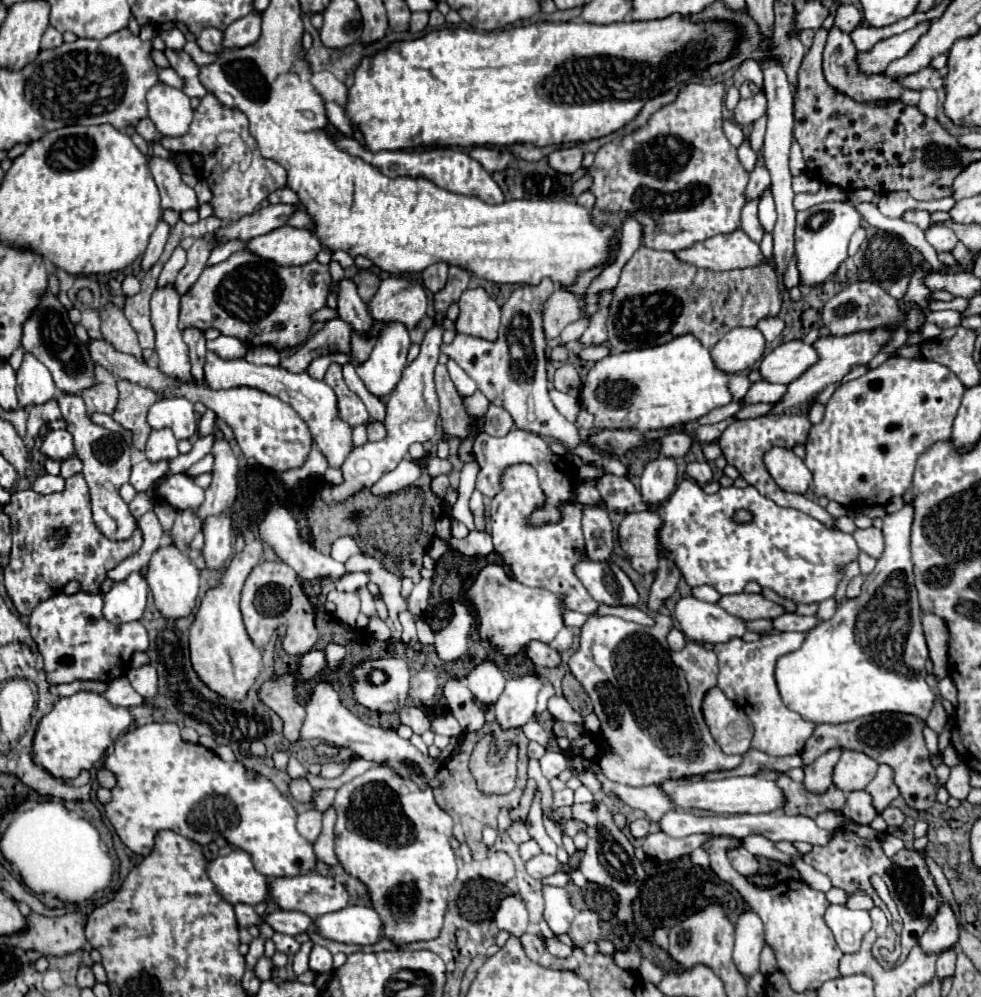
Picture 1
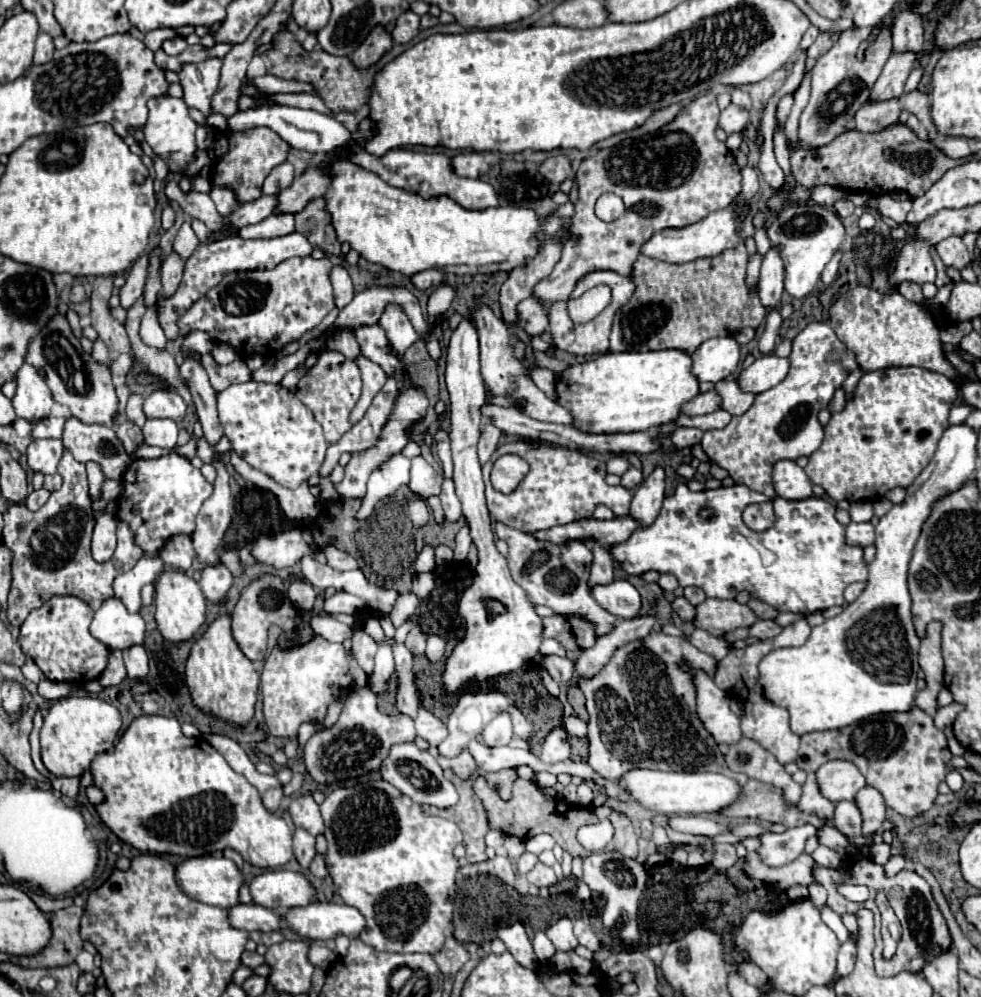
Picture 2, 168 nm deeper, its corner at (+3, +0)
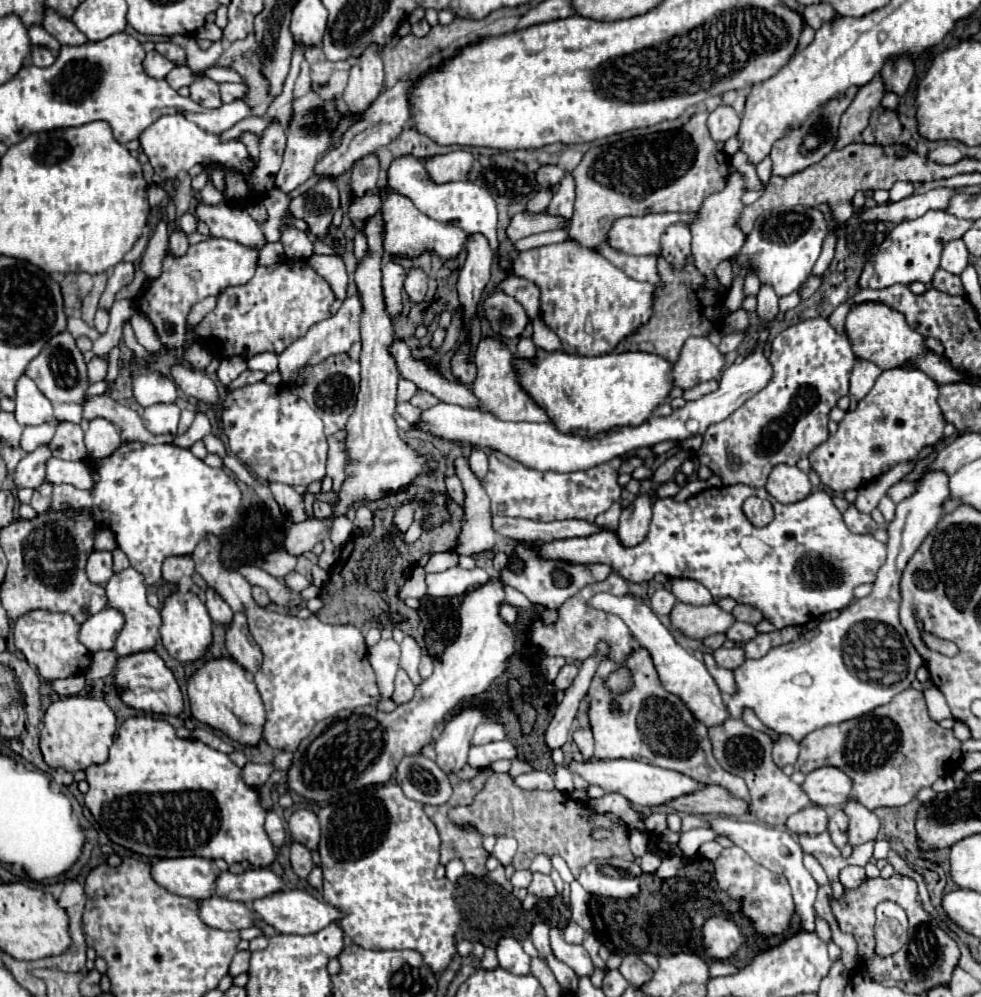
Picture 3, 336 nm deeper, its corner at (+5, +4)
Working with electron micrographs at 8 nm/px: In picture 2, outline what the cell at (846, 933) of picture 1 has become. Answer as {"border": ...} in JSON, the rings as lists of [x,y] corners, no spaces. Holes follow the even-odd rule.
{"border":[[[849,939],[847,943],[841,945],[839,949],[839,959],[837,959],[837,971],[835,971],[835,979],[841,979],[841,977],[847,977],[851,971],[853,971],[853,965],[855,965],[855,943]]]}

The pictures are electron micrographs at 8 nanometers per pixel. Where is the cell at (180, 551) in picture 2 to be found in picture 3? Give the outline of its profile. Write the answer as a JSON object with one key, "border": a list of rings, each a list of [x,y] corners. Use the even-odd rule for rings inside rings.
{"border":[[[167,557],[163,563],[163,579],[169,583],[177,583],[183,575],[191,575],[195,571],[195,563],[191,557]]]}

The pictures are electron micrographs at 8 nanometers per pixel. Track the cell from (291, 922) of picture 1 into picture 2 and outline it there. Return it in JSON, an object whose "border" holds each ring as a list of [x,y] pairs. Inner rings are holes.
{"border":[[[237,903],[227,909],[227,915],[229,915],[229,923],[235,929],[243,929],[243,931],[263,931],[263,933],[277,931],[281,923],[281,917],[275,911],[255,903],[249,905]]]}

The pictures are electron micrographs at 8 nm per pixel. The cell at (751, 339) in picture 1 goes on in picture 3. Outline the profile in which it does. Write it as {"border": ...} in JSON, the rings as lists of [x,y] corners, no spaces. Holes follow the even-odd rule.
{"border":[[[689,337],[681,349],[679,361],[673,365],[673,381],[681,389],[717,379],[725,365],[725,355],[707,337]]]}

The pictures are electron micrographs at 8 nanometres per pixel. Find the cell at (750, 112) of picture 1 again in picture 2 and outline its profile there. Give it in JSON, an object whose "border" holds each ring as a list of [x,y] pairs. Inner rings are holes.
{"border":[[[729,105],[727,109],[721,111],[719,115],[719,127],[727,133],[727,135],[733,135],[737,131],[741,131],[749,121],[749,113],[737,105]]]}

